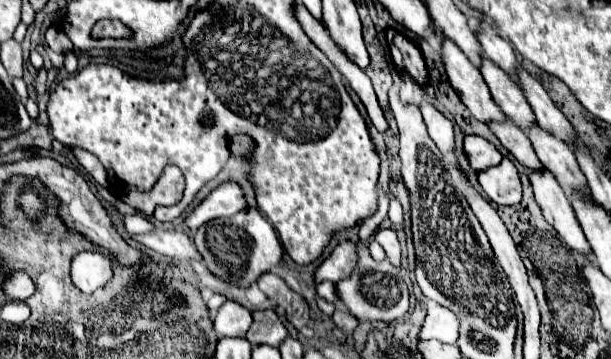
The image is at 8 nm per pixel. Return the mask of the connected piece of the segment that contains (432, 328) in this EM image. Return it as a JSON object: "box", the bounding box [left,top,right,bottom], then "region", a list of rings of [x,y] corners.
{"box":[419,305,459,343],"region":[[[429,305],[427,317],[421,325],[419,339],[437,339],[441,343],[455,343],[459,337],[459,319],[441,305]]]}

